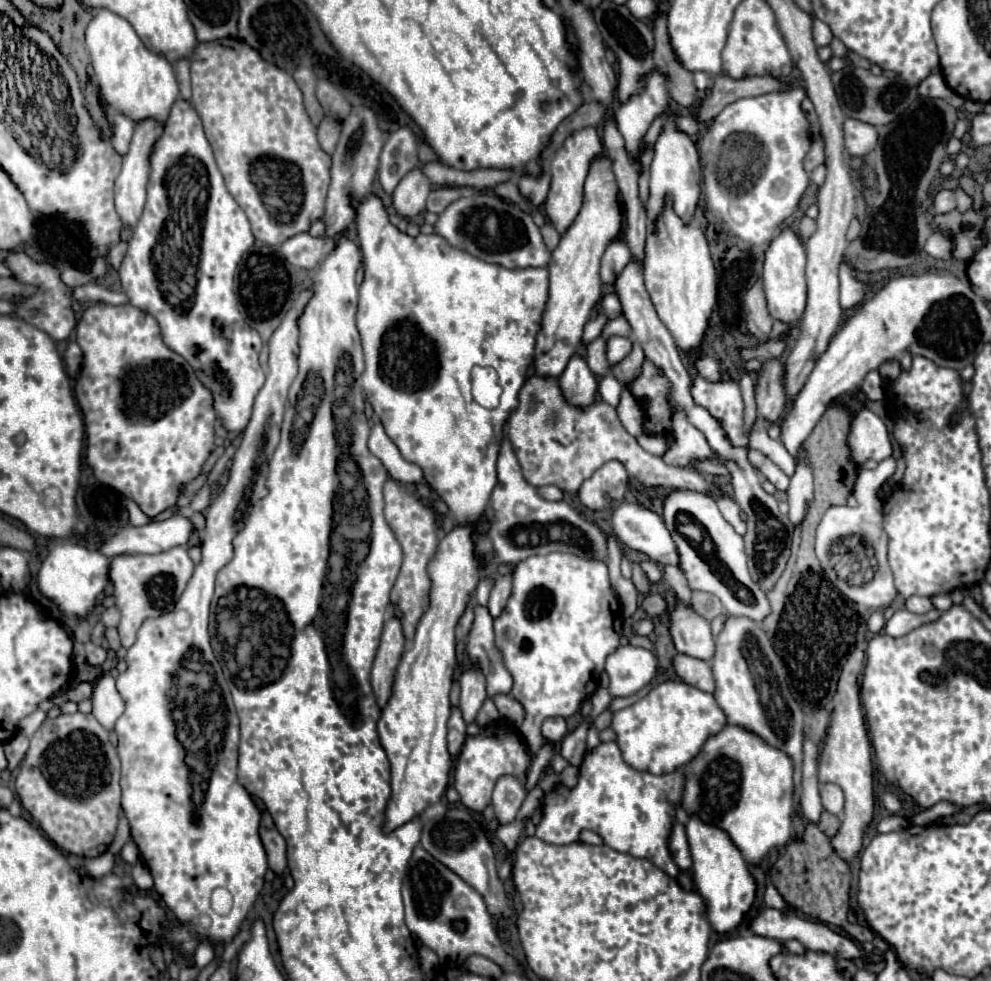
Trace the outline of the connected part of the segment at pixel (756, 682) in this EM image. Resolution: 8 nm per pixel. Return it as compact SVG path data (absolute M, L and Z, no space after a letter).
M728 617L722 633L716 637L716 653L712 659L716 679L716 703L724 711L730 725L744 727L758 735L764 743L784 751L794 763L794 807L800 803L802 781L802 743L804 713L790 695L786 683L786 667L776 655L772 641L760 625L748 617Z

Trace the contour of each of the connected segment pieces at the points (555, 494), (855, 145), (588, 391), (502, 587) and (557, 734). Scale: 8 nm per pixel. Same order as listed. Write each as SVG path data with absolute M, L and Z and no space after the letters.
M546 485L546 487L538 487L538 495L544 497L546 501L560 501L562 499L562 491L554 485Z
M858 119L844 121L844 143L852 155L868 155L874 151L878 141L878 131L868 123L858 123Z
M574 355L570 359L558 383L562 387L562 395L566 395L574 407L590 407L590 403L594 403L598 381L582 357Z
M512 573L496 575L496 583L492 587L490 601L488 601L488 609L490 609L492 617L498 617L502 613L508 597L510 597L510 591L512 591Z
M550 717L542 723L542 735L550 741L562 741L566 733L568 733L568 725L566 719L562 717Z

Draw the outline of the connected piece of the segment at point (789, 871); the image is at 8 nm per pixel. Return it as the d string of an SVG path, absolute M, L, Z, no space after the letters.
M822 815L818 827L810 823L804 831L802 841L790 841L784 851L780 851L780 857L772 869L772 883L782 895L782 899L796 911L804 913L810 919L830 923L840 927L844 933L848 933L854 941L866 943L874 939L874 933L868 927L860 927L854 923L848 923L848 899L850 899L850 867L846 861L842 861L836 851L830 845L828 837L834 837L840 819L836 815Z

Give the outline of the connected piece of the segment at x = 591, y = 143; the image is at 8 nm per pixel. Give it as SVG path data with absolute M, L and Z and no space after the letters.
M586 127L580 129L576 133L572 133L564 145L558 149L556 157L550 163L550 175L552 175L552 183L550 183L550 193L548 199L544 203L548 221L554 223L554 227L558 227L558 233L564 235L566 229L572 225L572 221L576 219L582 203L584 203L584 181L586 175L590 171L590 163L600 157L604 153L604 147L596 135L594 127Z

